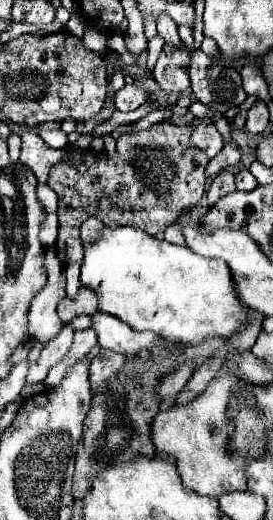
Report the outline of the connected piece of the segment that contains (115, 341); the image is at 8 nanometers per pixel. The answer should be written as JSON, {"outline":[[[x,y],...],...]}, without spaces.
{"outline":[[[94,314],[92,328],[98,334],[98,344],[102,348],[120,352],[120,354],[138,354],[142,348],[152,348],[160,342],[160,336],[152,332],[136,332],[128,328],[122,320],[116,320],[116,316],[108,314]]]}

